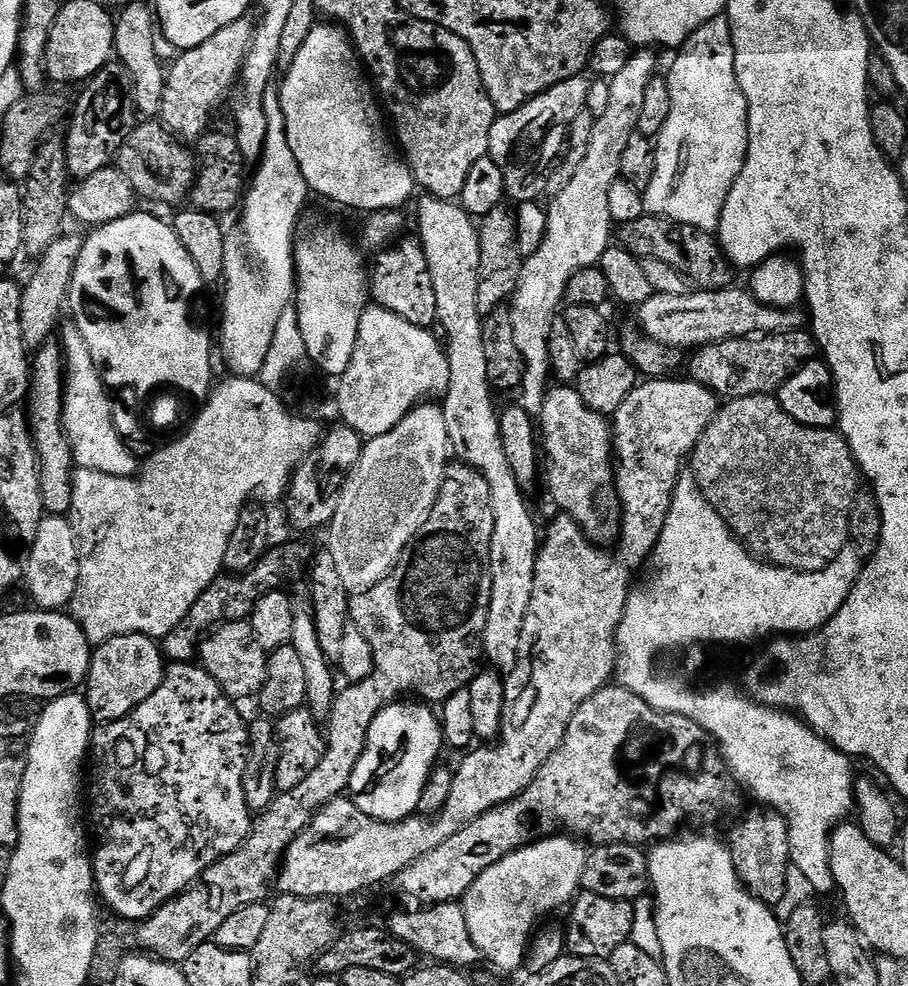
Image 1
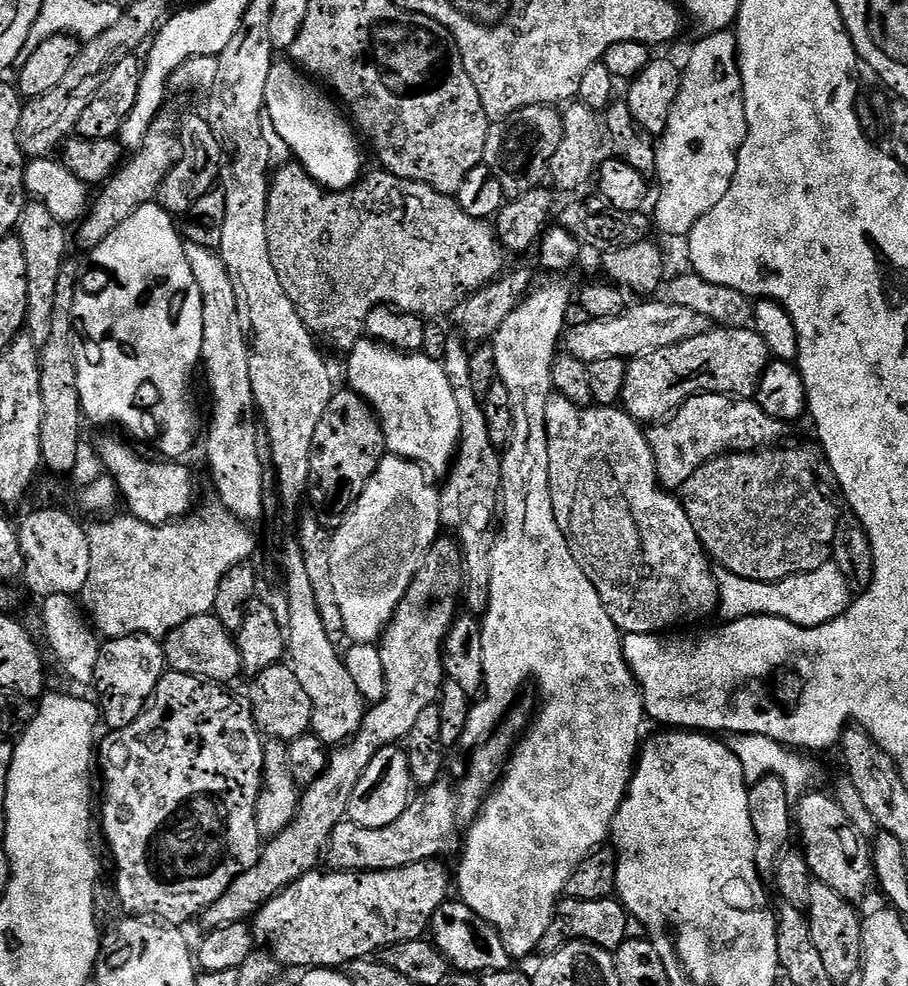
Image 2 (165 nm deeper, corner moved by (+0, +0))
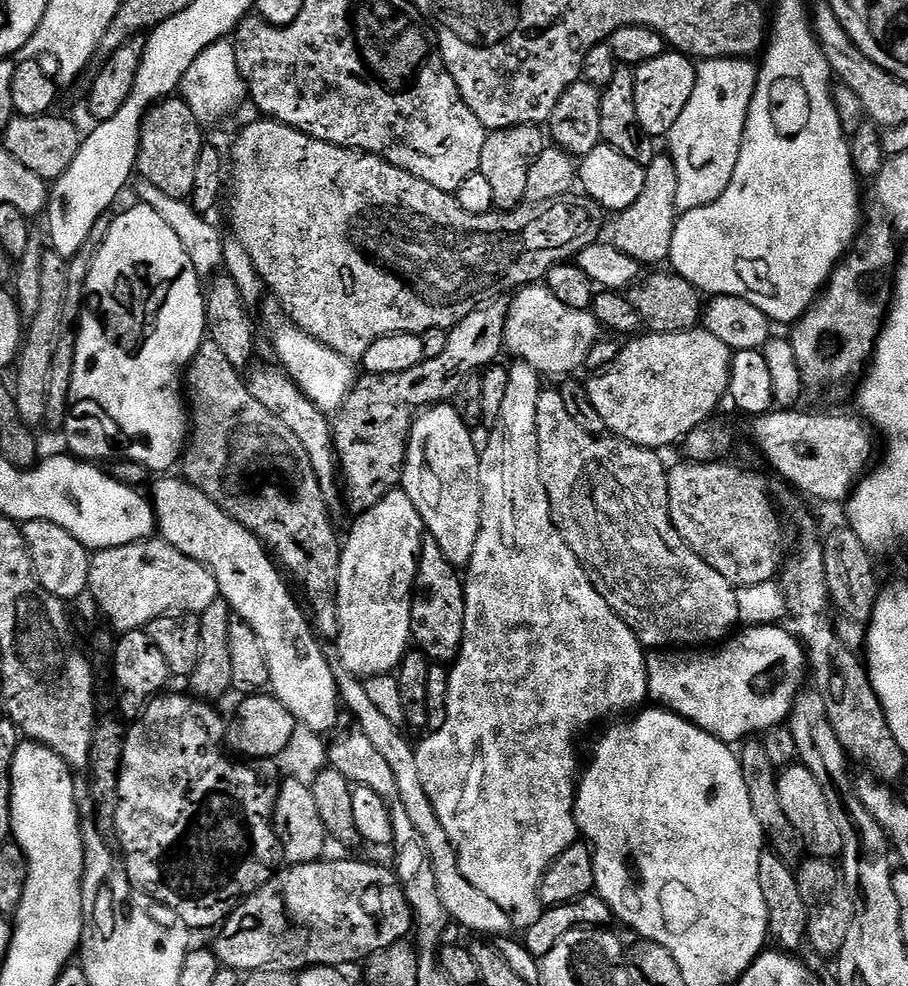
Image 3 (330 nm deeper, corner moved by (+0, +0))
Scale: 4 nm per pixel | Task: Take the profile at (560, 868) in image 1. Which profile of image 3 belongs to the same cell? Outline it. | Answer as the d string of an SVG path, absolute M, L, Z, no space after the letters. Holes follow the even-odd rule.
M516 362L508 369L510 382L506 385L506 399L502 401L502 410L498 410L498 418L491 425L488 445L483 445L480 452L480 489L482 490L482 522L478 542L474 546L474 554L470 558L464 581L464 597L466 598L466 626L464 641L460 647L460 655L456 657L448 672L448 692L445 698L446 722L437 732L428 732L425 740L415 749L418 773L422 787L430 798L438 821L446 830L453 846L456 848L458 866L466 881L476 890L500 906L511 917L517 929L526 930L540 917L540 882L548 867L571 846L577 843L578 829L576 826L576 785L578 773L582 764L576 761L576 739L591 726L595 720L607 721L621 714L631 713L639 709L649 699L648 695L648 661L646 649L640 639L633 634L630 626L598 594L598 590L590 582L586 570L578 562L574 550L562 538L552 520L550 498L546 494L546 486L540 473L538 458L538 402L542 391L541 373L530 365Z

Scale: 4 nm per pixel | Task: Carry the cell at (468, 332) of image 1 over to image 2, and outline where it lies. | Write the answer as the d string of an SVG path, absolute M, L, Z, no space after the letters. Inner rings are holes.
M449 335L446 342L446 354L442 361L446 378L454 386L454 399L458 402L458 414L462 418L460 444L456 447L456 458L452 461L444 486L440 492L441 525L445 529L453 528L455 539L464 557L464 575L466 577L466 600L477 606L488 602L490 586L490 558L494 525L498 520L500 503L500 462L501 449L490 442L490 429L486 426L486 414L481 397L476 396L472 385L472 368L468 365L468 352L465 341L459 335Z

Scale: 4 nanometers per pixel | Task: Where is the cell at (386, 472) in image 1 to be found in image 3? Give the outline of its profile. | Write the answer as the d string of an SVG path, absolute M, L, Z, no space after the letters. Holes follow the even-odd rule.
M402 488L392 491L373 508L355 517L352 529L342 540L340 569L338 570L338 618L340 633L334 647L340 651L339 667L352 672L357 678L383 676L395 671L411 643L410 626L411 594L415 587L417 564L426 529L417 507Z

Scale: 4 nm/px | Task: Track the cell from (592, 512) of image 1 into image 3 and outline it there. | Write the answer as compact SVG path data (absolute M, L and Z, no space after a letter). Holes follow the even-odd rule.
M541 391L538 402L538 458L540 459L542 482L546 486L546 494L550 498L552 520L556 523L556 528L562 534L564 541L570 546L570 550L574 550L578 562L586 570L586 574L598 590L598 594L602 594L602 598L606 598L610 610L614 610L628 623L630 630L640 639L645 649L672 650L677 646L712 646L715 645L712 644L715 640L723 641L737 627L740 619L738 598L736 597L737 589L730 582L726 582L726 578L722 578L722 574L718 574L718 570L714 570L714 566L707 564L680 537L678 530L672 525L672 519L668 513L668 468L660 461L660 456L659 451L642 448L639 444L631 444L611 434L602 436L586 434L586 430L582 430L582 426L578 426L578 422L574 422L574 418L570 418L570 413L567 412L566 405L562 403L559 391Z

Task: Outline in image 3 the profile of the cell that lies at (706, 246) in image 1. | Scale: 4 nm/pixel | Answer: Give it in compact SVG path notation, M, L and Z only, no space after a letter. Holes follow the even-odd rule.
M256 118L253 124L248 124L236 136L236 141L232 144L232 160L230 156L230 176L232 172L232 184L230 180L230 192L232 188L232 197L228 200L228 212L232 215L232 233L231 235L243 246L246 254L250 254L250 262L254 262L254 266L258 270L260 279L263 280L265 289L274 297L274 299L282 306L283 314L290 319L297 327L301 328L306 334L320 340L329 347L330 350L336 351L340 356L351 362L363 361L366 350L370 350L370 346L374 346L374 342L383 336L392 336L396 332L414 332L423 334L426 330L434 330L435 328L451 329L458 322L462 322L462 318L466 318L466 314L470 314L475 308L482 304L487 304L499 292L504 292L507 288L511 290L519 290L529 284L543 281L551 268L556 264L562 264L571 261L573 257L583 251L588 244L595 244L601 239L600 236L600 216L601 206L598 202L594 202L589 196L583 194L559 196L553 200L544 200L541 204L531 206L521 206L512 209L511 212L502 212L493 210L486 214L466 214L466 210L462 210L462 206L458 206L455 195L450 192L438 190L438 186L430 186L430 182L424 182L414 174L410 174L406 170L402 170L398 166L394 166L389 160L383 160L380 156L375 156L372 152L360 152L357 148L343 148L337 144L328 144L324 140L316 140L313 136L307 136L305 132L300 132L296 128L291 128L285 124L279 124L277 120L269 120L267 118Z

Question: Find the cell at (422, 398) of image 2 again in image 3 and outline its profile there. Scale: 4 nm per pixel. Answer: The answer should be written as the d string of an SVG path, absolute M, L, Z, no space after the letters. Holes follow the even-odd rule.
M451 403L433 404L417 415L408 435L408 449L404 459L402 489L421 515L427 535L438 542L442 554L458 570L467 569L478 542L482 522L482 490L480 489L480 452L472 441L473 429L464 424Z

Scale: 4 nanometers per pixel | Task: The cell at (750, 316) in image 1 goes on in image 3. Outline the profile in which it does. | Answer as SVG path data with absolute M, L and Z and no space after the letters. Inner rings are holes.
M540 282L519 289L513 296L516 297L508 304L504 327L505 349L509 353L512 351L517 361L530 365L545 377L564 378L576 374L587 362L596 339L602 335L600 323L591 311L574 310L566 306L566 302L558 302L550 289Z

